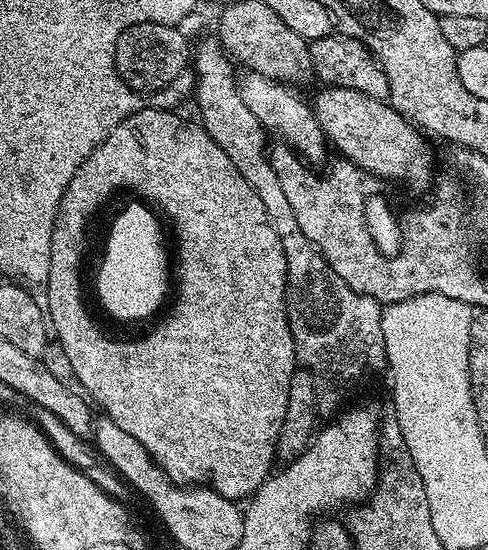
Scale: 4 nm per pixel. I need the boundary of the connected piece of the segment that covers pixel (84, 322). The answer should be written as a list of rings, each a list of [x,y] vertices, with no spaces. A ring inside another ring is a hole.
[[[140,107],[140,108],[139,108],[139,109],[138,109],[138,110],[136,110],[136,112],[134,112],[134,114],[133,114],[133,115],[132,115],[132,116],[126,116],[126,118],[125,118],[125,119],[124,119],[124,122],[123,122],[123,123],[122,123],[122,125],[121,125],[121,126],[119,126],[119,127],[118,127],[118,132],[116,132],[116,133],[114,133],[114,134],[110,134],[110,136],[108,136],[108,137],[106,137],[106,138],[105,138],[105,142],[101,142],[101,146],[100,146],[100,147],[99,147],[99,148],[98,148],[98,149],[97,149],[97,150],[93,150],[93,154],[89,154],[89,158],[85,158],[85,162],[81,162],[81,166],[80,166],[80,167],[79,167],[79,169],[78,169],[78,170],[77,170],[77,174],[73,174],[73,178],[72,178],[72,179],[71,179],[71,181],[70,181],[70,182],[69,182],[69,186],[68,186],[68,187],[67,187],[67,189],[66,189],[66,190],[65,190],[65,194],[64,194],[64,195],[63,195],[63,197],[62,197],[62,198],[61,198],[61,202],[60,202],[60,203],[59,203],[59,212],[58,212],[58,213],[57,213],[57,215],[56,215],[56,216],[55,216],[55,229],[54,229],[54,230],[53,230],[53,238],[52,238],[52,239],[51,239],[51,257],[50,257],[50,258],[49,258],[49,278],[48,278],[48,279],[47,279],[47,282],[46,282],[46,285],[45,285],[45,291],[47,291],[47,300],[46,300],[46,299],[45,299],[45,311],[46,311],[46,314],[47,314],[47,318],[48,318],[48,321],[49,321],[49,328],[50,328],[50,331],[51,331],[51,332],[52,332],[52,333],[53,333],[53,336],[54,336],[54,339],[55,339],[55,340],[56,340],[56,341],[57,341],[57,342],[58,342],[58,343],[59,343],[59,345],[60,345],[60,346],[61,346],[61,350],[65,350],[65,354],[66,354],[66,356],[67,356],[67,357],[68,357],[68,358],[69,358],[69,366],[73,366],[73,374],[77,374],[77,378],[78,378],[78,379],[79,379],[79,381],[80,381],[80,382],[81,382],[81,386],[85,386],[85,390],[86,390],[86,391],[87,391],[87,396],[88,396],[88,397],[90,397],[90,399],[91,399],[91,400],[92,400],[92,401],[94,401],[94,403],[95,403],[95,404],[96,404],[96,405],[98,405],[98,404],[97,404],[97,403],[99,403],[99,404],[100,404],[100,406],[101,406],[101,407],[103,407],[103,409],[101,409],[101,412],[102,412],[102,415],[104,415],[104,416],[108,416],[108,418],[110,418],[110,419],[111,419],[111,420],[112,420],[112,421],[113,421],[113,422],[117,422],[117,426],[121,426],[121,430],[125,430],[125,434],[129,434],[129,435],[130,435],[130,436],[131,436],[131,437],[132,437],[132,438],[133,438],[133,439],[135,439],[135,440],[136,440],[136,441],[137,441],[137,442],[141,442],[141,446],[145,446],[145,450],[146,450],[146,451],[147,451],[147,453],[149,453],[149,454],[150,454],[150,455],[151,455],[151,457],[153,457],[153,458],[154,458],[154,460],[155,460],[155,462],[156,462],[156,464],[158,464],[158,465],[159,465],[159,468],[160,468],[160,469],[161,469],[161,470],[162,470],[162,471],[163,471],[163,472],[166,472],[166,473],[167,473],[167,477],[169,477],[169,479],[171,479],[171,480],[173,480],[173,481],[175,481],[175,483],[177,483],[177,484],[182,484],[182,485],[184,485],[184,486],[202,486],[202,487],[204,487],[204,488],[211,488],[211,489],[213,489],[213,491],[214,491],[214,492],[216,492],[216,493],[217,493],[217,494],[221,494],[221,495],[222,495],[222,496],[224,496],[224,497],[225,497],[225,498],[226,498],[226,499],[227,499],[227,500],[234,500],[234,501],[236,501],[236,502],[243,502],[243,501],[246,501],[246,500],[247,500],[247,499],[248,499],[248,498],[250,498],[250,497],[251,497],[251,496],[252,496],[252,494],[253,494],[253,493],[255,493],[255,491],[257,491],[257,490],[258,490],[258,489],[259,489],[259,488],[260,488],[260,486],[261,486],[261,485],[263,485],[263,484],[264,484],[264,482],[266,482],[266,481],[267,481],[267,477],[268,477],[268,476],[270,476],[270,475],[272,475],[272,472],[273,472],[273,467],[272,467],[272,468],[271,468],[271,460],[272,460],[272,461],[274,461],[274,460],[275,460],[275,459],[276,459],[276,455],[275,455],[275,447],[276,447],[276,446],[277,446],[277,434],[278,434],[278,433],[279,433],[279,431],[280,431],[280,430],[281,430],[281,422],[285,422],[285,406],[286,406],[286,405],[287,405],[287,403],[288,403],[288,402],[289,402],[289,382],[290,382],[290,381],[291,381],[291,379],[292,379],[292,378],[293,378],[293,374],[294,374],[294,373],[295,373],[295,371],[296,371],[296,370],[297,370],[297,361],[296,361],[296,358],[295,358],[295,347],[294,347],[294,346],[293,346],[293,334],[292,334],[292,333],[291,333],[291,330],[290,330],[290,328],[289,328],[289,322],[288,322],[288,321],[287,321],[287,267],[286,267],[286,266],[285,266],[285,250],[281,250],[281,238],[277,238],[277,230],[273,230],[273,226],[272,226],[272,225],[271,225],[271,223],[270,223],[270,222],[269,222],[269,214],[265,214],[265,206],[264,206],[264,205],[263,205],[263,203],[261,203],[261,198],[257,198],[257,190],[253,190],[253,186],[249,186],[249,182],[245,182],[245,178],[241,178],[241,170],[237,170],[237,166],[233,166],[233,162],[232,162],[232,161],[231,161],[231,159],[230,159],[230,158],[229,158],[229,154],[225,154],[225,150],[221,150],[221,146],[217,146],[217,142],[213,142],[213,138],[212,138],[212,137],[211,137],[211,135],[209,135],[209,133],[208,133],[208,132],[206,132],[206,130],[205,130],[205,129],[204,129],[204,128],[202,128],[202,127],[201,127],[201,126],[200,126],[200,125],[199,125],[199,124],[198,124],[198,123],[195,123],[195,124],[190,124],[190,122],[189,122],[189,121],[187,121],[187,120],[186,120],[186,118],[185,118],[185,117],[183,117],[183,116],[178,116],[178,114],[177,114],[177,113],[175,113],[175,112],[166,112],[166,110],[165,110],[165,109],[163,109],[163,108],[143,108],[143,107]],[[122,188],[124,188],[124,190],[125,190],[125,191],[127,191],[127,192],[136,192],[136,194],[134,194],[134,195],[135,195],[135,196],[136,196],[136,197],[138,197],[138,199],[139,199],[139,200],[140,200],[140,201],[143,201],[143,202],[150,202],[150,203],[151,203],[151,204],[152,204],[152,205],[154,205],[154,207],[155,207],[155,208],[156,208],[156,209],[158,209],[158,211],[159,211],[159,212],[160,212],[160,213],[162,213],[162,215],[163,215],[163,216],[164,216],[164,214],[165,214],[165,215],[167,215],[167,216],[168,216],[168,218],[169,218],[169,219],[171,219],[171,220],[175,220],[175,219],[177,219],[177,218],[178,218],[178,216],[179,216],[179,204],[178,204],[178,202],[177,202],[177,201],[175,201],[175,199],[177,199],[177,198],[178,198],[178,196],[179,196],[179,195],[181,195],[181,194],[182,194],[182,192],[183,192],[183,196],[184,196],[184,200],[183,200],[183,204],[184,204],[184,206],[185,206],[185,207],[187,207],[187,216],[188,216],[188,218],[189,218],[189,219],[191,219],[191,220],[187,220],[187,221],[185,221],[185,222],[184,222],[184,224],[183,224],[183,232],[184,232],[184,236],[183,236],[183,237],[181,237],[181,238],[180,238],[180,240],[179,240],[179,285],[177,285],[177,283],[176,283],[176,284],[175,284],[175,285],[174,285],[174,288],[173,288],[173,299],[172,299],[172,300],[171,300],[171,301],[170,301],[170,304],[169,304],[169,308],[170,308],[170,306],[171,306],[171,313],[169,313],[169,314],[168,314],[168,316],[167,316],[167,317],[165,317],[165,318],[164,318],[164,320],[163,320],[163,321],[161,321],[161,322],[160,322],[160,324],[159,324],[159,325],[157,325],[157,326],[156,326],[156,328],[155,328],[155,329],[153,329],[153,330],[152,330],[152,332],[147,332],[147,333],[145,333],[145,334],[144,334],[144,336],[139,336],[139,337],[137,337],[137,338],[136,338],[136,340],[114,340],[114,338],[113,338],[113,337],[111,337],[111,336],[106,336],[106,334],[105,334],[105,333],[103,333],[103,332],[102,332],[102,330],[101,330],[101,329],[99,329],[99,328],[98,328],[98,326],[97,326],[97,325],[95,325],[95,320],[94,320],[94,318],[93,318],[93,317],[91,317],[91,312],[90,312],[90,310],[89,310],[89,309],[87,309],[87,304],[86,304],[86,302],[85,302],[85,301],[83,301],[83,280],[82,280],[82,278],[81,278],[81,277],[79,277],[79,267],[81,267],[81,266],[82,266],[82,264],[83,264],[83,243],[85,243],[85,242],[86,242],[86,240],[87,240],[87,223],[89,223],[89,222],[90,222],[90,220],[91,220],[91,215],[93,215],[93,214],[94,214],[94,212],[95,212],[95,211],[97,211],[97,210],[98,210],[98,208],[99,208],[99,207],[101,207],[101,206],[102,206],[102,204],[103,204],[103,203],[105,203],[105,202],[106,202],[106,200],[107,200],[107,199],[109,199],[109,198],[110,198],[110,196],[111,196],[111,195],[113,195],[113,194],[114,194],[114,192],[119,192],[119,191],[121,191],[121,190],[122,190]],[[199,252],[200,252],[200,254],[201,254],[201,255],[203,255],[203,260],[204,260],[204,262],[205,262],[205,263],[207,263],[207,268],[208,268],[208,269],[207,269],[207,268],[195,268],[195,259],[197,259],[197,258],[198,258],[198,256],[199,256]]]

